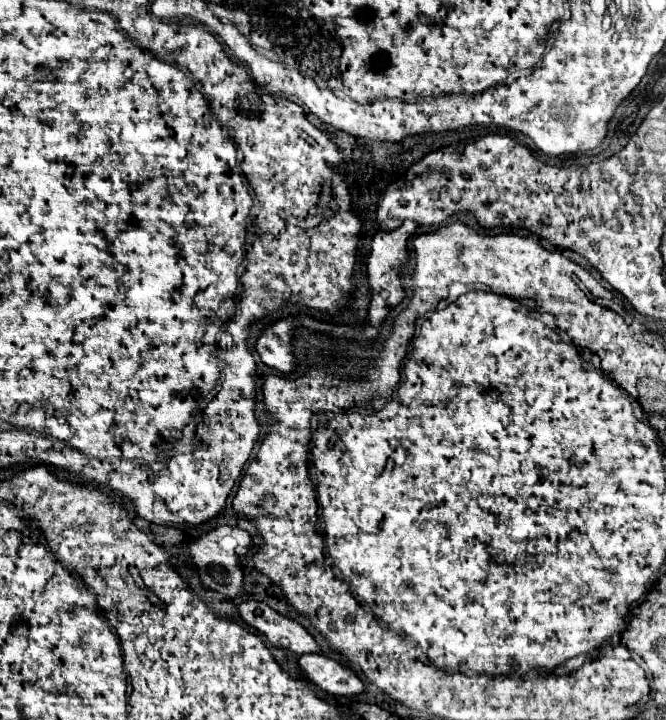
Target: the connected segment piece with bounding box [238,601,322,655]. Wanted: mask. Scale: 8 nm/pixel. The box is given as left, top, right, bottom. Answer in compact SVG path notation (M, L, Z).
M246 601L238 607L240 617L250 627L258 629L266 639L280 649L294 651L298 655L304 653L320 653L320 645L316 639L294 619L282 617L274 609L270 609L266 603L260 601Z

